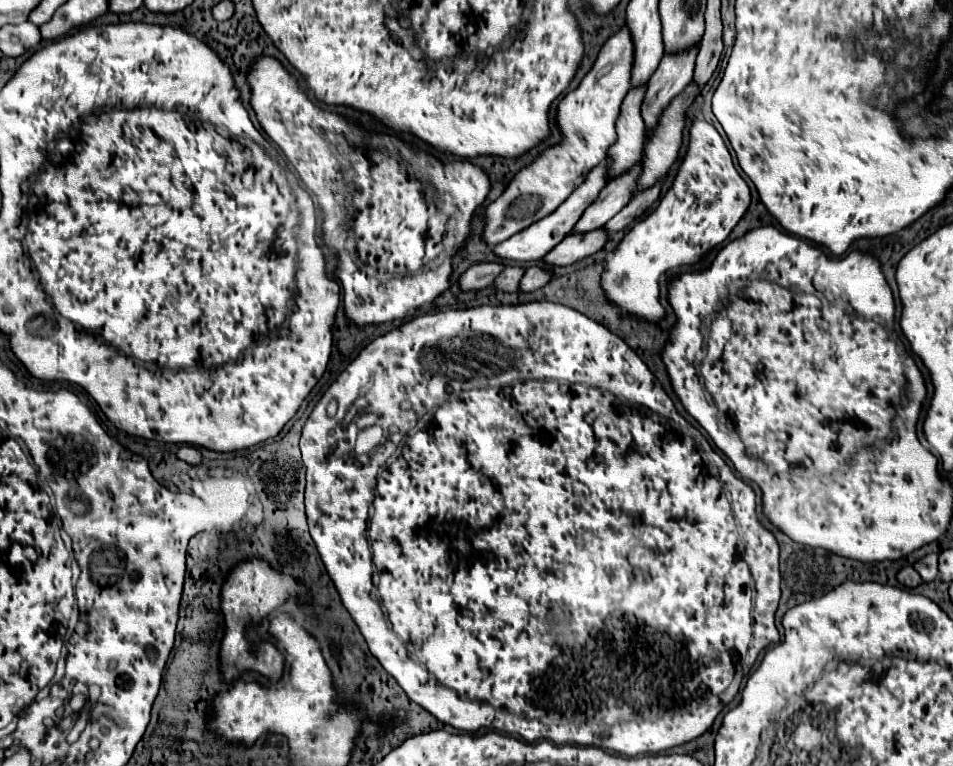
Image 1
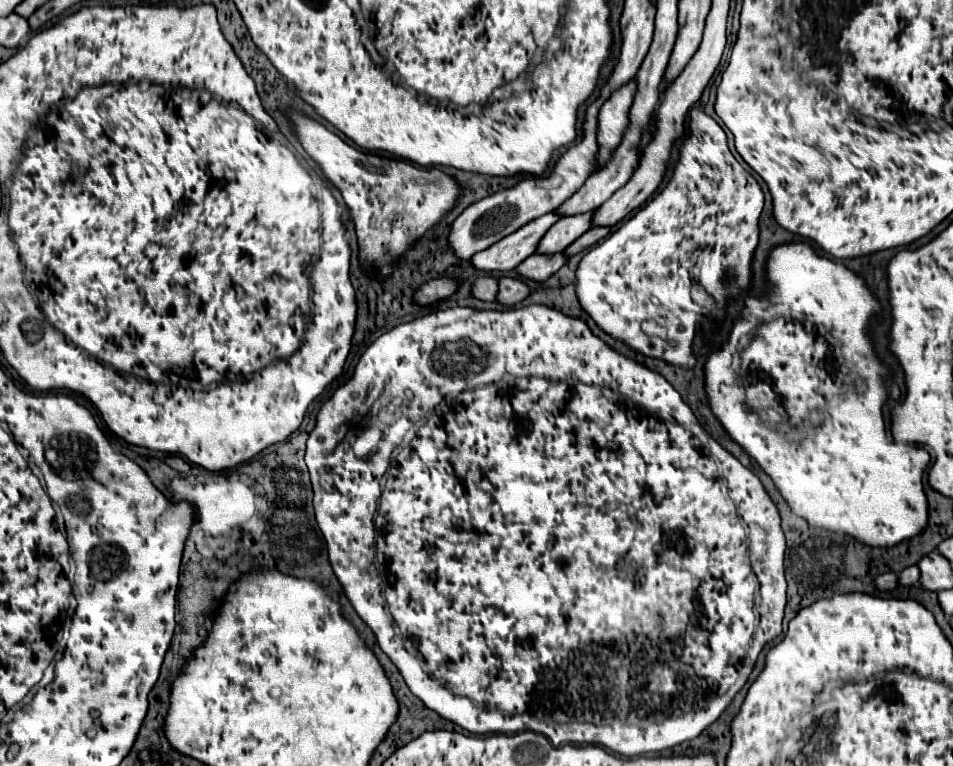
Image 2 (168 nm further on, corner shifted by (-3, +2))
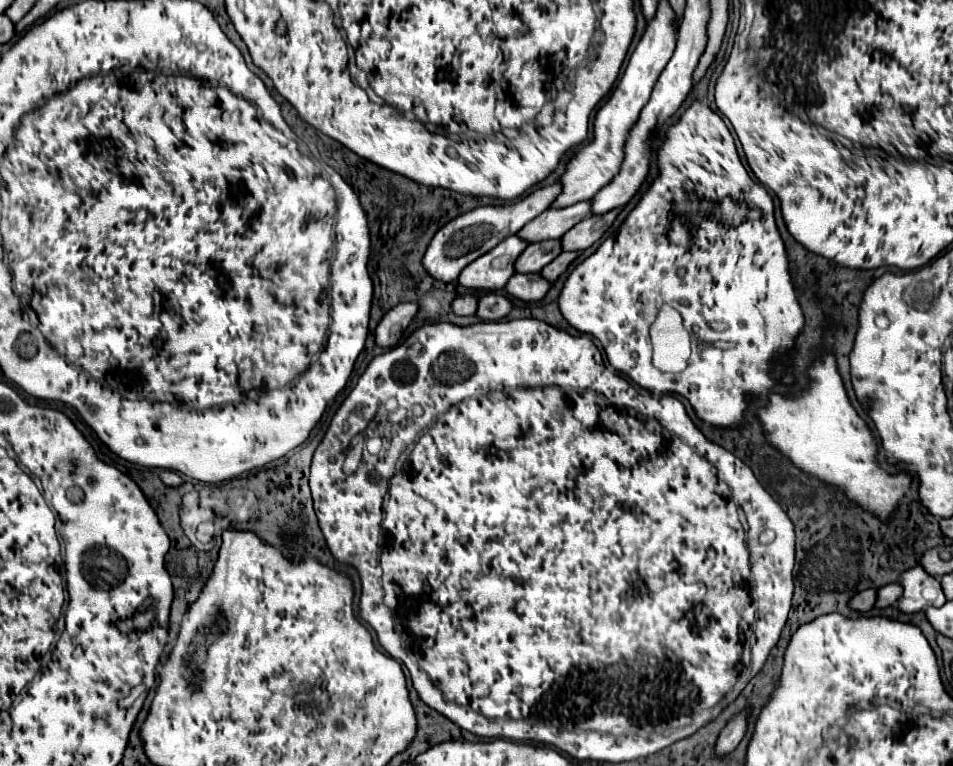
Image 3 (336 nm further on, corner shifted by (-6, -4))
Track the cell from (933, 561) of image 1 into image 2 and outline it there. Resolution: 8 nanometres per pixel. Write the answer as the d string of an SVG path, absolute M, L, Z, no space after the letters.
M913 565L909 569L903 569L899 573L899 579L901 579L901 585L917 585L921 579L921 571L917 569L917 565Z

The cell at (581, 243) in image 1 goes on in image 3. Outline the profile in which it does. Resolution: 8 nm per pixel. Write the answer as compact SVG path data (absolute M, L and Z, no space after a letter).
M514 273L504 291L522 301L540 301L550 289L550 283L538 273Z

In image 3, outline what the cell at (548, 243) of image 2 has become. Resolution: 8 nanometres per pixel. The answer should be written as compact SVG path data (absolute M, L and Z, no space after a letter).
M558 239L532 243L516 259L516 273L538 273L544 265L548 265L558 255L560 255L560 241Z

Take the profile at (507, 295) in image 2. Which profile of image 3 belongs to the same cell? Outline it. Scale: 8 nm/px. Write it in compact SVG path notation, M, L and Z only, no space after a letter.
M490 293L490 295L484 295L478 299L478 311L476 315L484 321L500 321L508 315L510 311L510 301L502 295L496 295L496 293Z

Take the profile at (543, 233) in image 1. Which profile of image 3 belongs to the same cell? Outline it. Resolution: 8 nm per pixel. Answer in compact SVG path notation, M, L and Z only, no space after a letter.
M516 235L504 239L504 243L500 243L498 247L494 247L474 263L470 263L466 269L462 269L458 285L474 291L504 289L508 279L514 275L514 261L526 249L526 245L528 243L516 239Z

